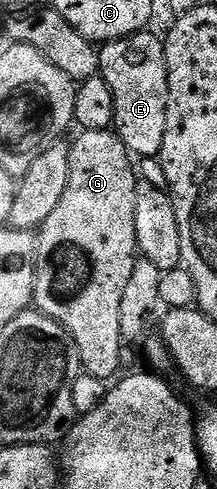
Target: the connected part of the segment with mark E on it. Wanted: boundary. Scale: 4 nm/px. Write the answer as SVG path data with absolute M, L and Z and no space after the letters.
M150 32L135 33L123 40L107 42L101 46L98 57L99 74L111 88L116 101L114 131L133 156L155 157L163 147L164 126L167 122L168 79L165 42Z

